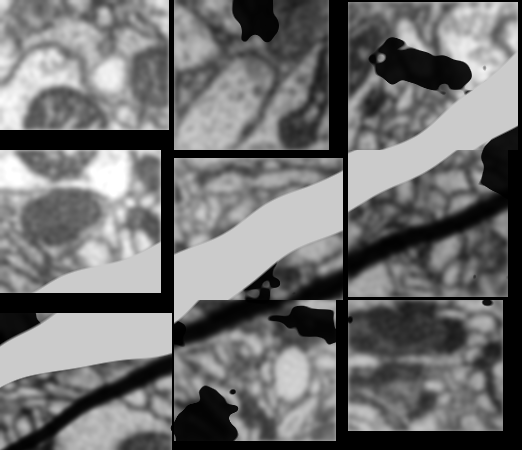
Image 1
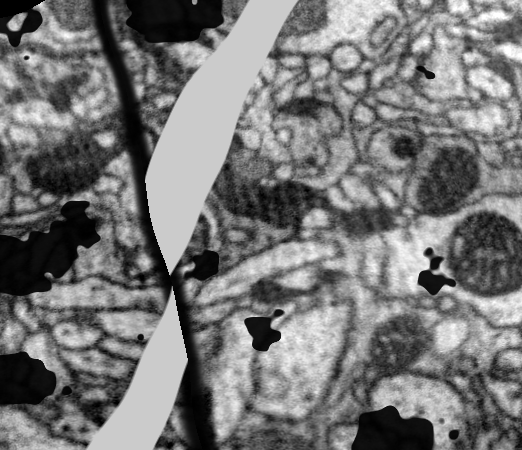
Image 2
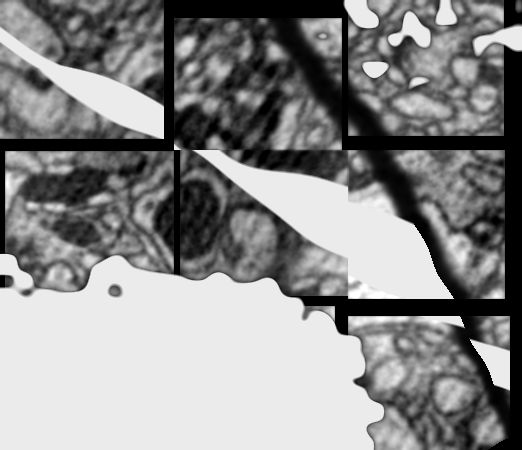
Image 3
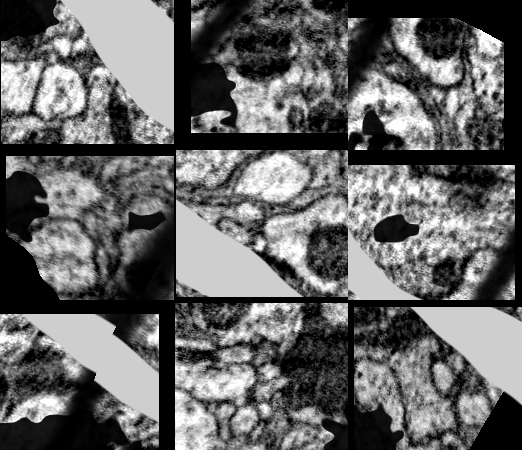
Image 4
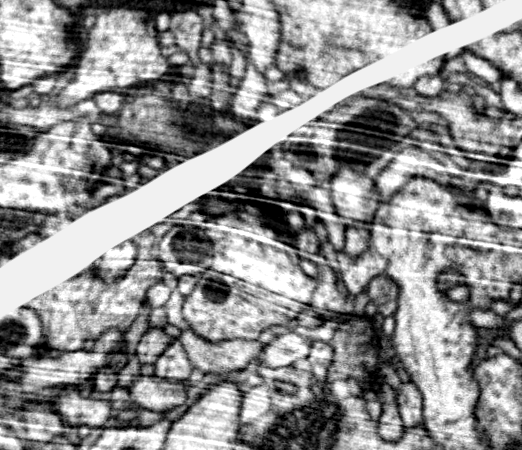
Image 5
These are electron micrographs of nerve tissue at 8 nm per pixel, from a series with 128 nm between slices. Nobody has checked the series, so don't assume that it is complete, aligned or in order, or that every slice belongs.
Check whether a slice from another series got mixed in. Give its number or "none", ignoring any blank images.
4

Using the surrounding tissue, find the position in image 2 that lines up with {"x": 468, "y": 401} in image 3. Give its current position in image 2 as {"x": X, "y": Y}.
{"x": 518, "y": 369}

